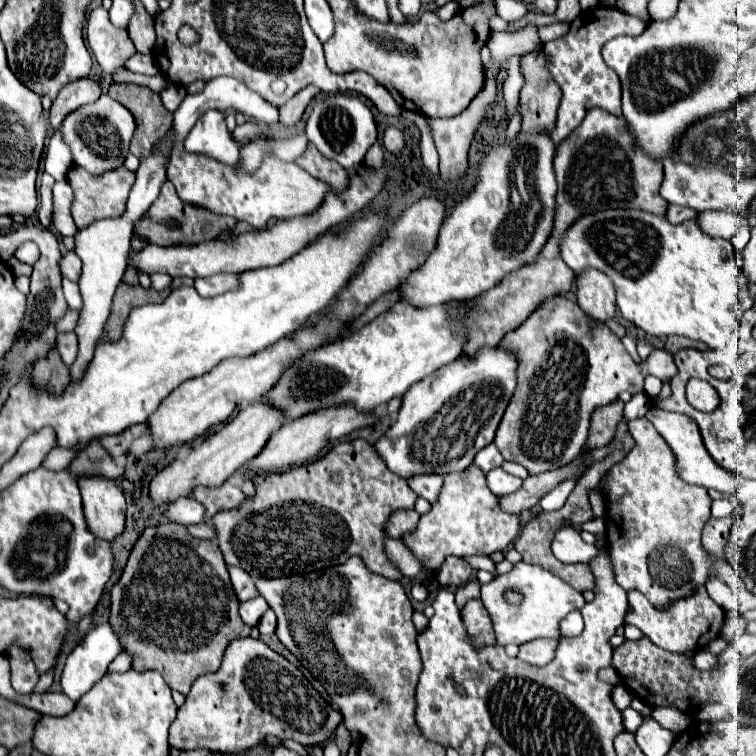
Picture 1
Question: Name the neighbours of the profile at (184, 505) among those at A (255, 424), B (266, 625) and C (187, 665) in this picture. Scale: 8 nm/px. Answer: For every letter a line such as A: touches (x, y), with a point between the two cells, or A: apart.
A: touches (174, 500)
B: apart
C: touches (175, 522)

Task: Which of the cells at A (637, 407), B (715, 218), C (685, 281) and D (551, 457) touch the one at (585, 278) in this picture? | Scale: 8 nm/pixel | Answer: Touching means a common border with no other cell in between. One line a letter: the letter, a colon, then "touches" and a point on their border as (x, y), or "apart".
A: apart
B: apart
C: touches (608, 277)
D: touches (587, 314)

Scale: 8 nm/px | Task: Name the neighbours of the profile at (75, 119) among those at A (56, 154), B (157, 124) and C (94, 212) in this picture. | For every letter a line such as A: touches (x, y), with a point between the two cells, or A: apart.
A: touches (66, 145)
B: touches (128, 111)
C: touches (95, 175)

